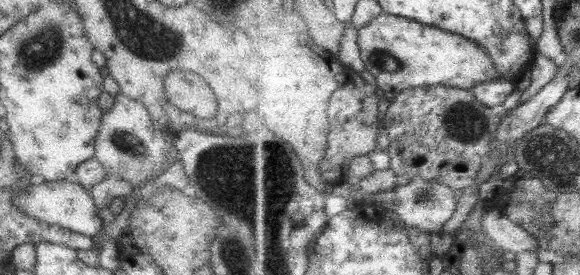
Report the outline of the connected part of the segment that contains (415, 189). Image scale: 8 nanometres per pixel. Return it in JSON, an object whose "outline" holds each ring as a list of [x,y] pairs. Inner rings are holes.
{"outline":[[[417,176],[395,190],[379,192],[375,195],[374,209],[388,210],[396,214],[403,224],[423,229],[425,233],[429,233],[433,237],[433,253],[436,257],[443,256],[453,247],[453,234],[443,231],[443,225],[453,217],[453,213],[457,209],[457,199],[460,193],[457,193],[455,188],[447,186],[439,180],[429,181],[423,176]]]}

